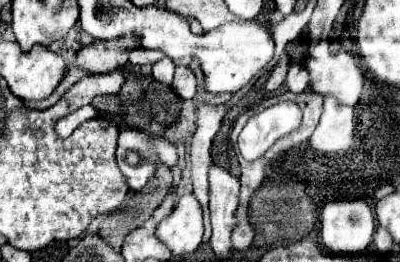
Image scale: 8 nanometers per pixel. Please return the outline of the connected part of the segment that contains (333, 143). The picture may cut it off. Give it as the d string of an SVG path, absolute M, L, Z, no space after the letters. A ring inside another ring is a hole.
M326 95L322 119L314 135L310 137L310 147L326 155L346 155L358 139L356 125L358 123L354 117L354 107L340 105L336 97Z

